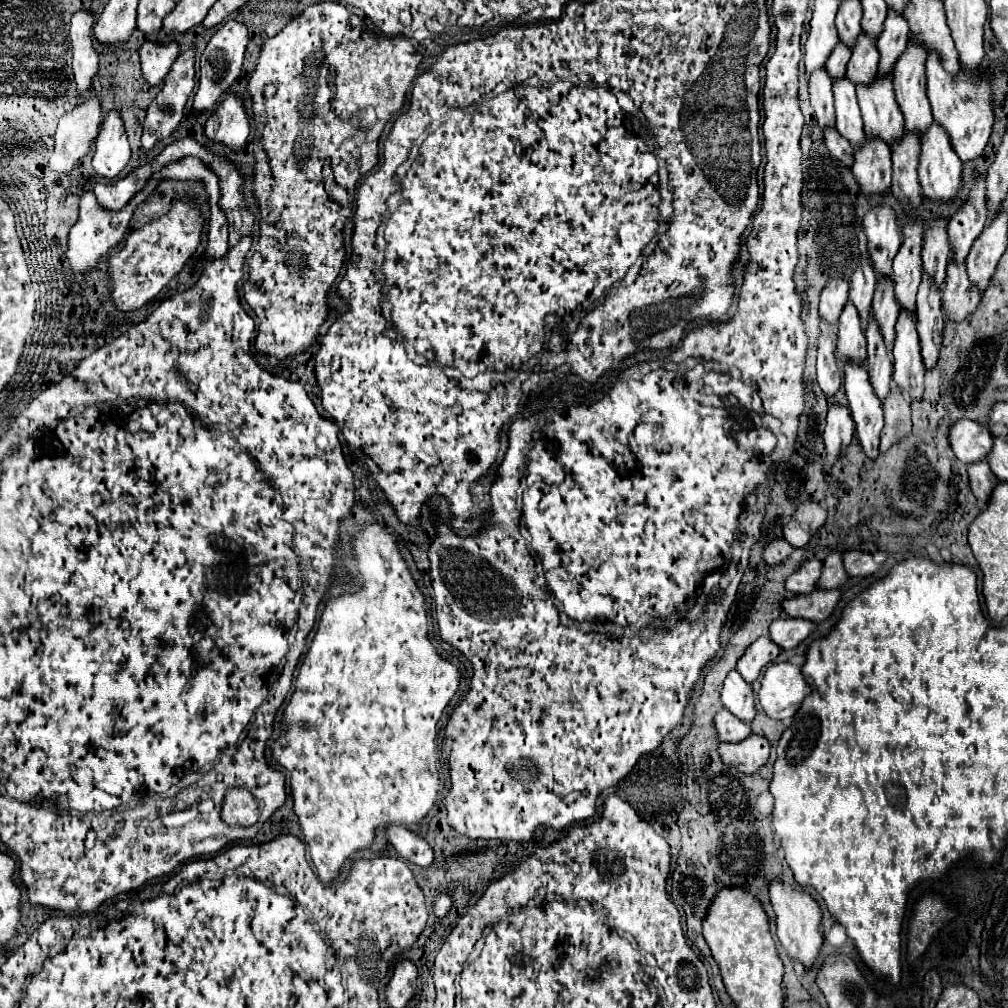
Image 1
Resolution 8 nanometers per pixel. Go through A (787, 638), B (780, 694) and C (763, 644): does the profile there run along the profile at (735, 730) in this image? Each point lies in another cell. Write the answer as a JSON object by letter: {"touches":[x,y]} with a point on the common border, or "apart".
{"A":"apart","B":"apart","C":"apart"}

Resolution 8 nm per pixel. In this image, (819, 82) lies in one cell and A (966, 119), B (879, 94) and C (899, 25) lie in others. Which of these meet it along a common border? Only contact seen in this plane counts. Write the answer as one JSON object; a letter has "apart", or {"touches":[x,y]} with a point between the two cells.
{"A":"apart","B":"apart","C":"apart"}

